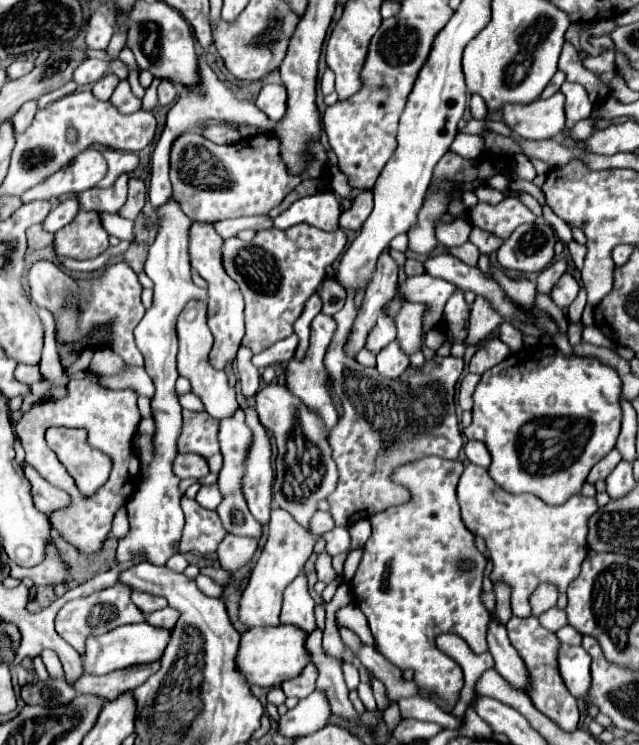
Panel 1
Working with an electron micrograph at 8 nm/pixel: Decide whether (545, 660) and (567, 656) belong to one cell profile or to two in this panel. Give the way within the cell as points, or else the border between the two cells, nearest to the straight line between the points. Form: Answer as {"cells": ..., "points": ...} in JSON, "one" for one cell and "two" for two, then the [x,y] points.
{"cells":"two","points":[[561,644],[557,652],[559,676],[561,676],[563,684],[566,686],[566,689],[568,689],[568,691],[570,691],[570,693],[581,702]]}

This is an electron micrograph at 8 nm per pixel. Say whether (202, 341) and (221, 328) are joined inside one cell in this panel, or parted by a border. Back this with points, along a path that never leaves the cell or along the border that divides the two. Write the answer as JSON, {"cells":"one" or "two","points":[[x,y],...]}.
{"cells":"two","points":[[206,303],[207,324],[213,335],[213,345],[209,354],[209,362],[210,365],[214,367],[214,369],[224,370]]}

